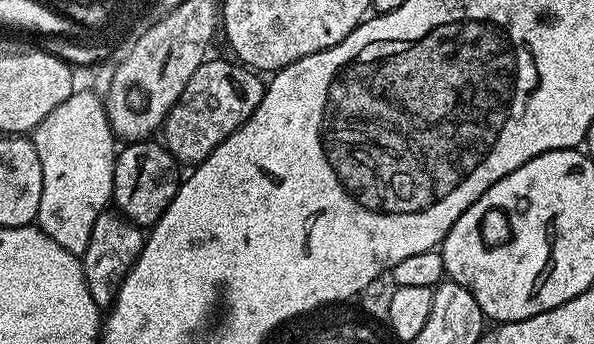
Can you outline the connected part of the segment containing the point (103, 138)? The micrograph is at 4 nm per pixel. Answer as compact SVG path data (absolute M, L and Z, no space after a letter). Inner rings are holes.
M73 91L62 106L42 118L30 139L34 150L38 150L38 162L42 162L42 202L38 202L35 223L58 246L83 257L94 222L98 222L98 214L106 211L112 199L118 151L118 138L104 113L101 97Z

